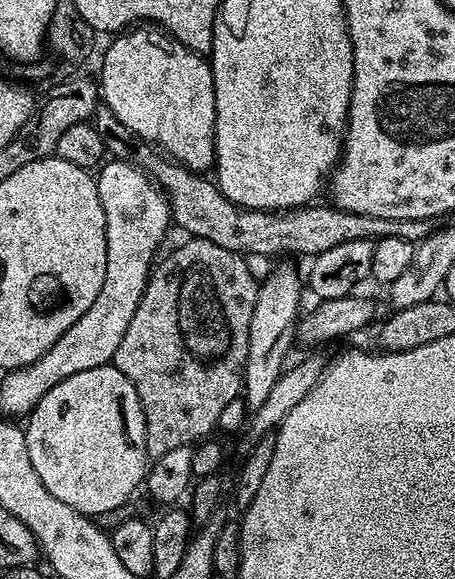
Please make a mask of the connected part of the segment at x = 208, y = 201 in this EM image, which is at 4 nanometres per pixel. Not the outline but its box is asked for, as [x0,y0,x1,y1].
[93,106,433,258]

